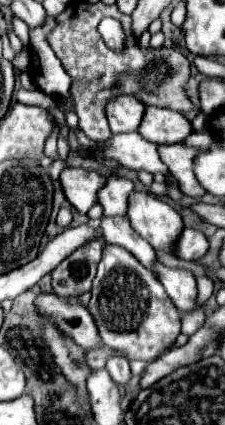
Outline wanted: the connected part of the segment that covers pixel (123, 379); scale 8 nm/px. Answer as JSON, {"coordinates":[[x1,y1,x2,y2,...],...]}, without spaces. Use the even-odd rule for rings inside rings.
{"coordinates":[[108,357,106,359,106,371,120,385,126,385,130,379,130,367,128,367,128,361,124,357]]}

